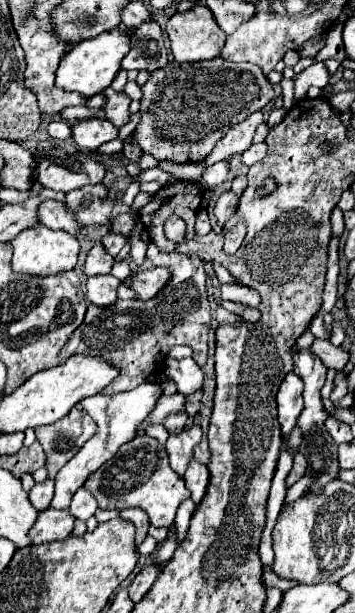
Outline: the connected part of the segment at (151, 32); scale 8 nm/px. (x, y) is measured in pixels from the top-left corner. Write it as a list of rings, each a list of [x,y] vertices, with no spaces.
[[[144,21],[132,31],[132,49],[122,61],[124,69],[148,69],[150,73],[168,63],[168,51],[164,47],[162,29],[156,21]]]

